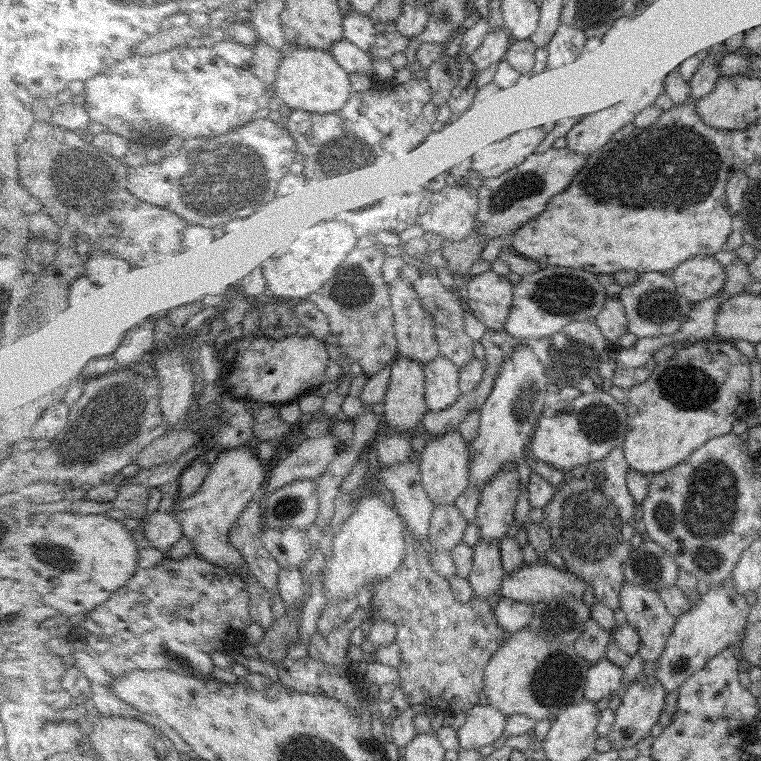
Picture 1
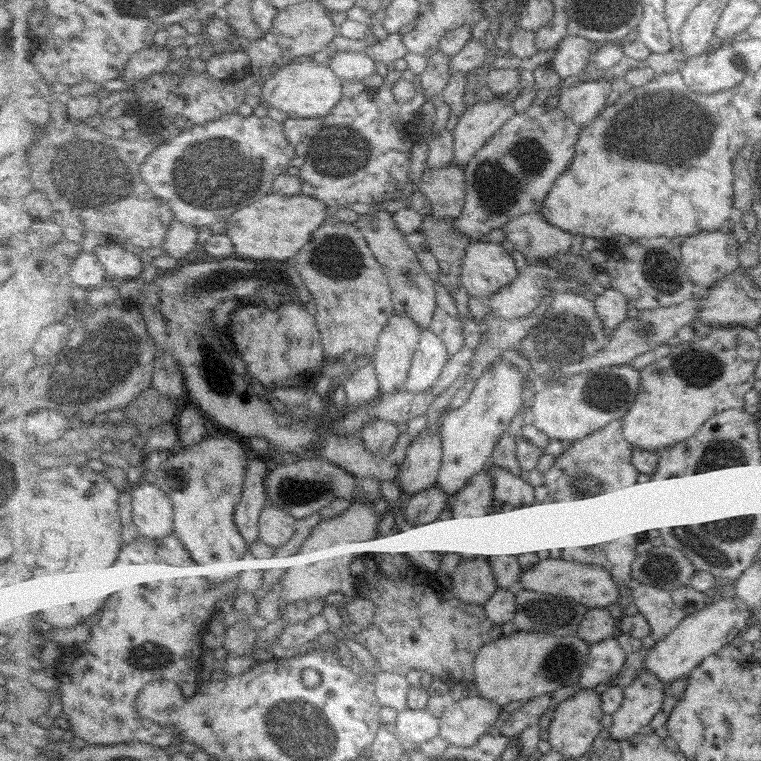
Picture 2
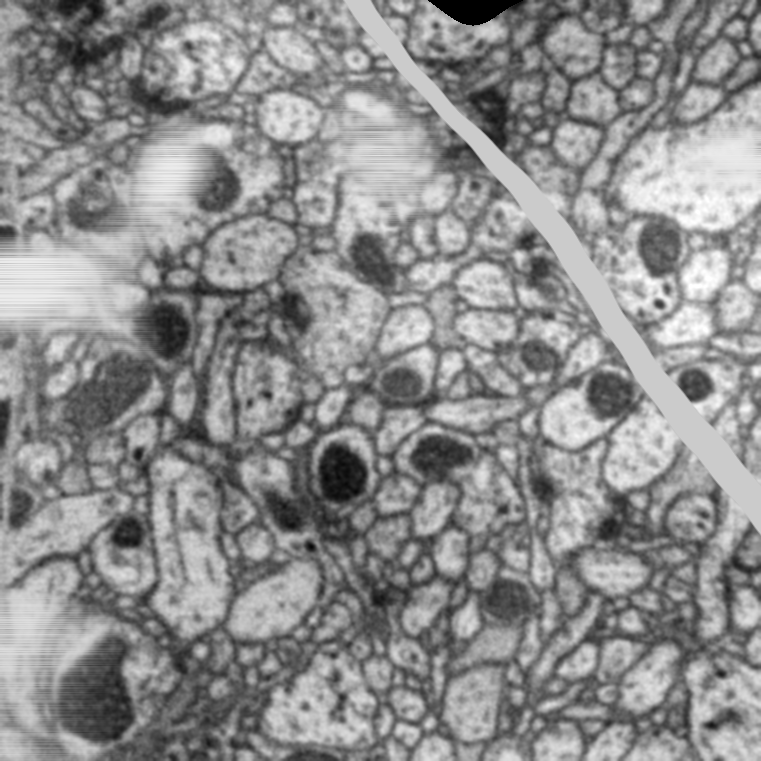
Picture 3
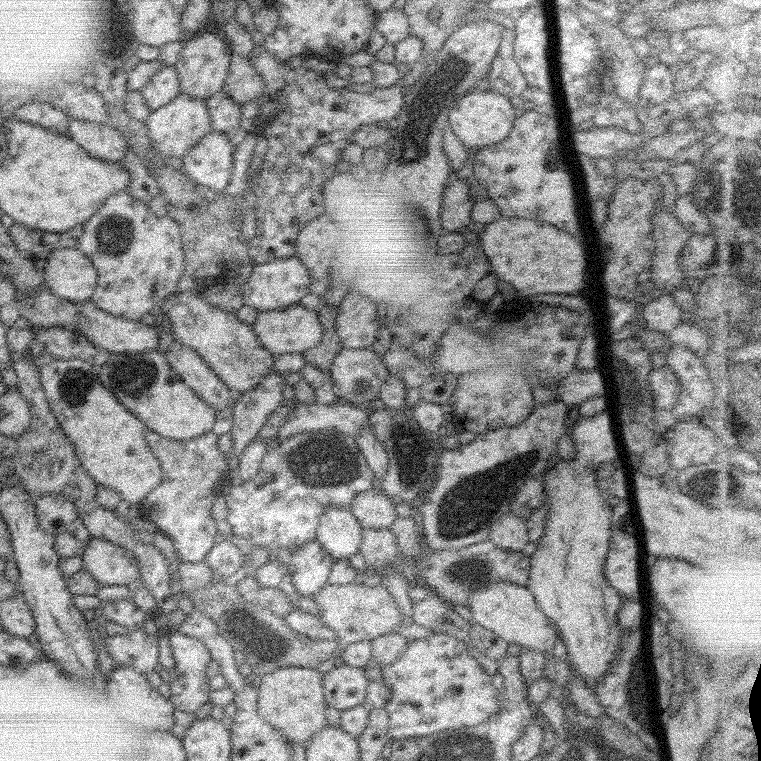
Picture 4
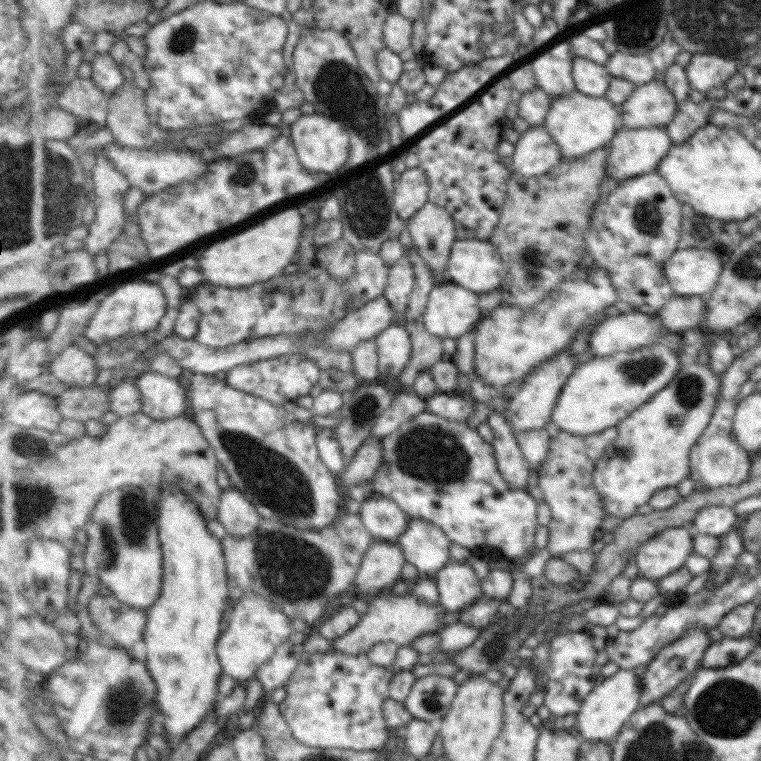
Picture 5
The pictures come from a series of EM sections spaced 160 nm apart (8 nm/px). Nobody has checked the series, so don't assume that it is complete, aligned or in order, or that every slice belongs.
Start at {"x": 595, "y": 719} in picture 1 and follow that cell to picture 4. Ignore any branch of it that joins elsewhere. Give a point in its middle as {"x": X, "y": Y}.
{"x": 205, "y": 748}

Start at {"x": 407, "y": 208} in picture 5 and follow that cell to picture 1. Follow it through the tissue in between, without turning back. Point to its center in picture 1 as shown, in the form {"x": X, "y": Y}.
{"x": 494, "y": 160}

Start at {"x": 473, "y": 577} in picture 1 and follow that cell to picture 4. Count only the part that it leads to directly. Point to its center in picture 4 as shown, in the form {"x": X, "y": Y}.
{"x": 356, "y": 614}

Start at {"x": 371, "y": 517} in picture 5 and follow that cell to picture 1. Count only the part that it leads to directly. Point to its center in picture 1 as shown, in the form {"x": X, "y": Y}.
{"x": 446, "y": 467}

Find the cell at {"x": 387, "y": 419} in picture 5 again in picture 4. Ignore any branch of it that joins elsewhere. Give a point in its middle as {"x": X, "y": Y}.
{"x": 348, "y": 419}

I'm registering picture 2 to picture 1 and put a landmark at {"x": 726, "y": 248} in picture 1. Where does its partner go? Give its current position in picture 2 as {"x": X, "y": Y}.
{"x": 731, "y": 219}

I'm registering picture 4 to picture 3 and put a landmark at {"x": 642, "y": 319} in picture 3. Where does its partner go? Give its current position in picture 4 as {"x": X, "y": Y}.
{"x": 127, "y": 316}

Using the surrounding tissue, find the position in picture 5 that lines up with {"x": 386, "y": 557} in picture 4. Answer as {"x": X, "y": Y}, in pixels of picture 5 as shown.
{"x": 377, "y": 555}

